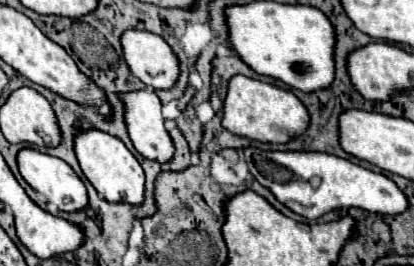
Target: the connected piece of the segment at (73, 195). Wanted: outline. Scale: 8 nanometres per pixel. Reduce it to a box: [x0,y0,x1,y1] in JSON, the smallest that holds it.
[17,148,87,212]

